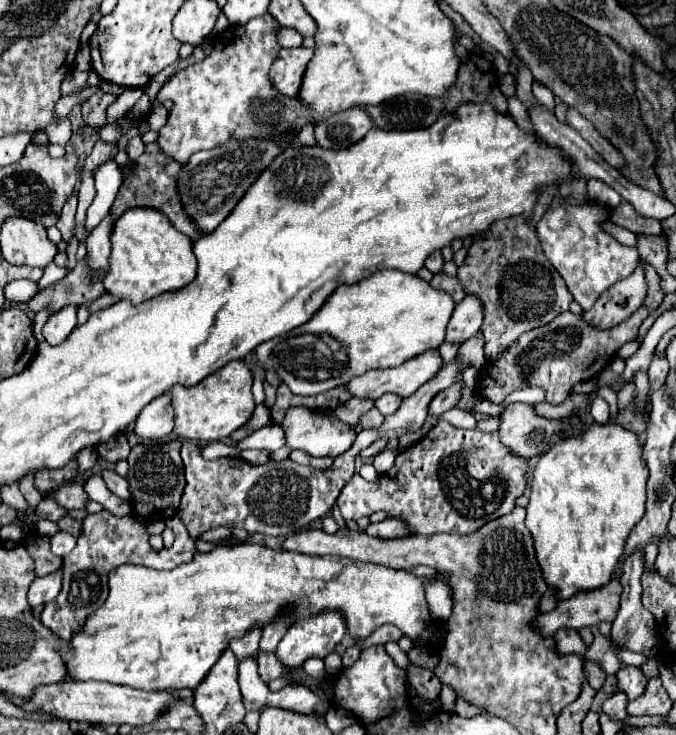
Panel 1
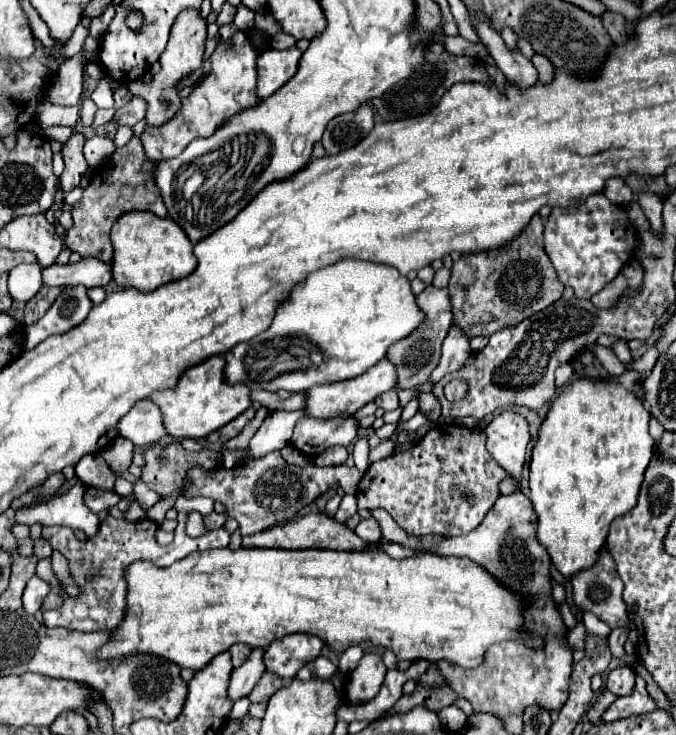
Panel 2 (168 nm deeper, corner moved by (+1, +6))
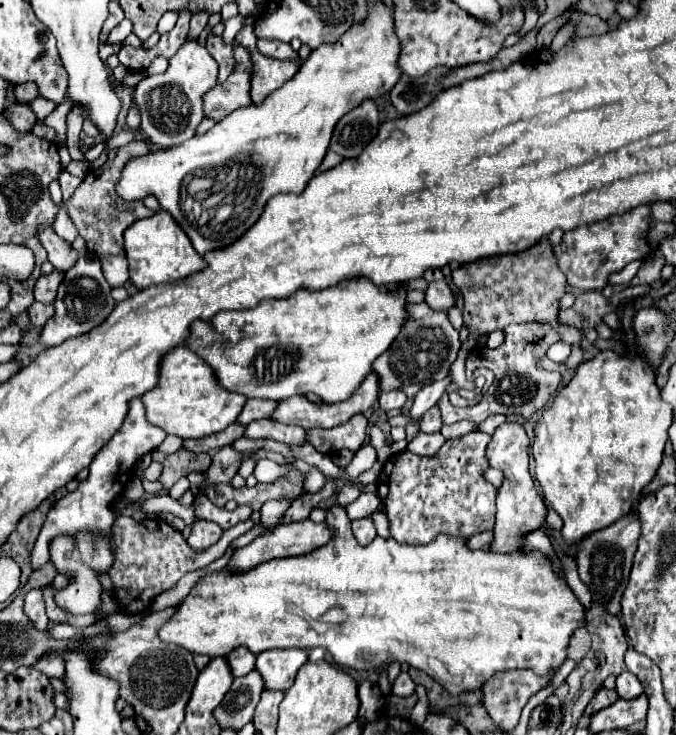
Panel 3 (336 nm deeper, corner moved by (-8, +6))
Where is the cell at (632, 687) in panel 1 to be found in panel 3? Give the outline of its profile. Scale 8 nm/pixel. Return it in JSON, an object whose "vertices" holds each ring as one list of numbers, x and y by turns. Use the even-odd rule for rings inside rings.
{"vertices":[[625,671,617,677,617,689,615,691,619,693,621,699,635,699,643,693,641,681,637,681,637,677,633,677,633,673,629,673,629,671]]}

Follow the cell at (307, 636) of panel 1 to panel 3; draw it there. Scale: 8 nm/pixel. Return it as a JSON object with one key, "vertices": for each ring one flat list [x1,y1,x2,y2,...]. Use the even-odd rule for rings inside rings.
{"vertices":[[273,649,257,655,255,669,265,683,265,689,287,691,305,661,307,653,301,653,301,649]]}

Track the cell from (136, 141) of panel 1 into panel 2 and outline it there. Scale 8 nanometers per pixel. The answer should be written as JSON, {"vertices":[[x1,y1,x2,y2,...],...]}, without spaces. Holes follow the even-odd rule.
{"vertices":[[94,135,94,137,86,139,86,145,84,145,84,157,86,157,88,165,92,165,92,167,104,165,108,161,108,157,112,157,114,151,116,151,116,145,106,135]]}

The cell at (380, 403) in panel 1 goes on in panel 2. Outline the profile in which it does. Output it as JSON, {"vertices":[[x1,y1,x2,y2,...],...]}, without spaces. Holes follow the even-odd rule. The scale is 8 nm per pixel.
{"vertices":[[394,389,388,391,388,393,382,393,382,395,378,395,378,397,374,399,374,403,376,403,380,409,384,409,384,411,392,411,392,409,398,407,398,393,396,393]]}

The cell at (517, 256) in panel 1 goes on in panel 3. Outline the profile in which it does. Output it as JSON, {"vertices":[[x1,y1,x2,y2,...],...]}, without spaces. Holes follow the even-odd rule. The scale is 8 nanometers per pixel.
{"vertices":[[543,237,537,245,529,247,527,251,515,255,495,255,489,259,479,259,475,263,461,265,453,271,453,283,463,293,463,319,471,331,469,341,463,343,455,365,449,369,449,377,455,385,467,387,467,379,463,373,465,357,471,347,477,345,479,333,491,333,495,329,503,329,511,323,548,323,552,325,567,345,581,345,581,334,573,327,561,325,557,319,559,315,559,299,565,293,565,275,557,269,557,259,553,257,551,245,547,237],[485,287,491,287,495,299,485,299]]}

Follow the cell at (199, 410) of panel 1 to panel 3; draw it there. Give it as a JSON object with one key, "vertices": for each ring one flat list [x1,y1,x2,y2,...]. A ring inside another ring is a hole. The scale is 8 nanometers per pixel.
{"vertices":[[177,345,177,349,163,355,159,365,159,381,155,389,145,393,141,399,149,423,181,439,201,439,225,429,235,423,245,405,245,397,221,389,213,377,213,369,209,369,209,365,205,365,205,361,201,361,201,357,185,345]]}

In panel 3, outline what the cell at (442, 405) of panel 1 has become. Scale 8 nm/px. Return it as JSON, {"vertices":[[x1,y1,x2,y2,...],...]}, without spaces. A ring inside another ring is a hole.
{"vertices":[[431,407,423,415,419,425,421,425,421,431,425,431,425,433,437,433,437,431,441,431,441,413,439,413,439,409]]}

